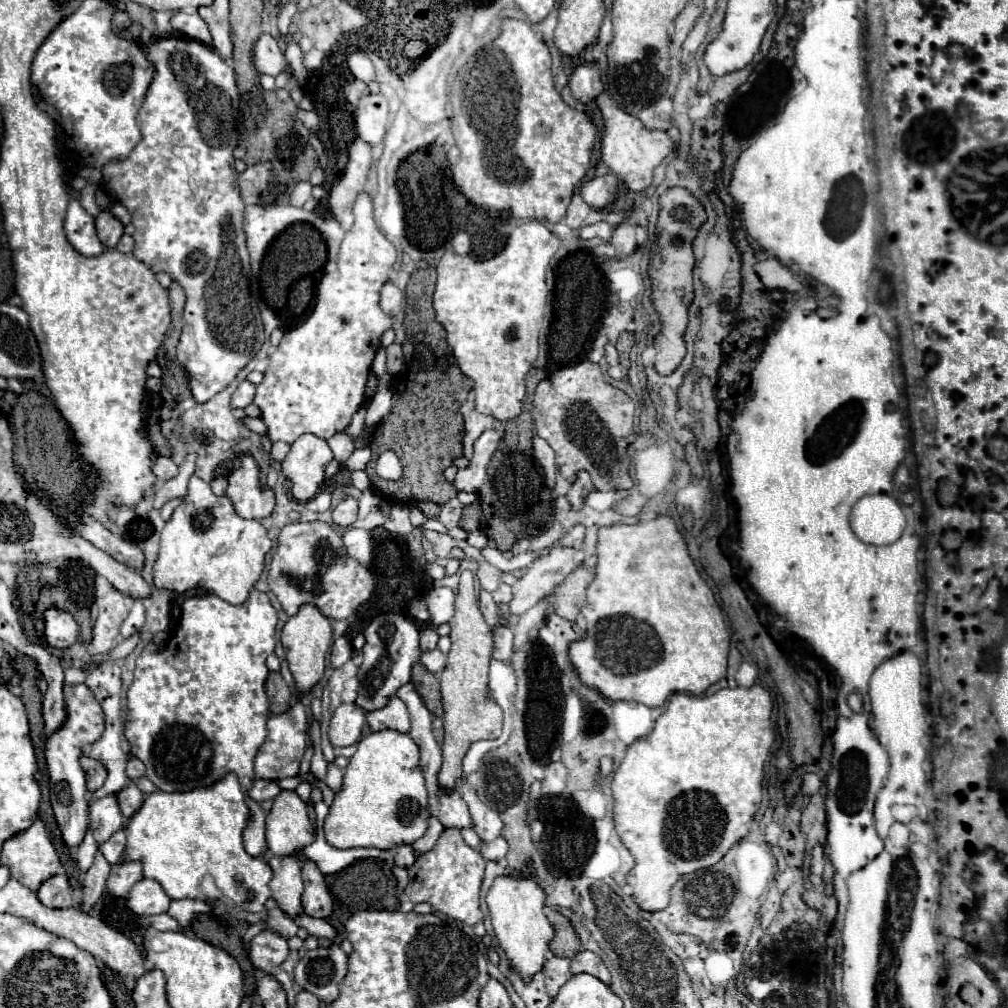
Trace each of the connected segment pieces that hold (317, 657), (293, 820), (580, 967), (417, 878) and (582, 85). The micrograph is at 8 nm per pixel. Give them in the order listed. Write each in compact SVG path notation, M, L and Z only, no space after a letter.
M305 603L299 607L297 615L289 617L281 631L281 643L289 661L289 669L297 681L301 693L309 691L321 677L325 669L325 653L331 645L331 621L313 605Z
M283 789L275 799L265 819L267 847L273 855L295 855L311 841L315 831L311 827L307 805L295 791Z
M581 951L575 959L571 959L571 973L589 973L593 977L597 977L601 983L609 985L611 977L609 977L609 969L603 965L603 961L591 953L591 951Z
M445 829L439 835L435 847L419 855L415 863L407 869L409 883L405 887L405 893L413 903L429 903L437 913L443 913L467 925L475 925L483 921L483 913L479 909L479 887L483 881L483 869L483 855L463 841L461 831Z
M579 65L569 77L569 89L571 89L571 95L583 105L597 99L597 95L601 95L603 91L597 69L593 65Z

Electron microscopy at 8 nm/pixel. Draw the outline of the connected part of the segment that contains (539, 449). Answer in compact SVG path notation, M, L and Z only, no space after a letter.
M539 435L533 437L533 449L535 449L535 459L539 461L539 465L545 471L545 481L547 487L555 485L555 475L557 475L557 467L555 467L555 453L549 447L549 443L545 439L541 439Z

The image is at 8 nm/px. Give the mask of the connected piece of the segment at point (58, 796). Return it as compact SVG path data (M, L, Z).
M79 683L73 687L65 687L67 697L67 725L59 729L59 733L53 733L47 739L45 747L45 759L51 775L51 805L57 819L57 827L61 831L61 837L67 847L77 847L83 843L85 831L89 827L89 803L85 799L85 773L79 765L79 757L83 755L83 747L91 745L91 741L97 741L105 719L103 711L99 709L99 703L95 697L91 697L91 691Z

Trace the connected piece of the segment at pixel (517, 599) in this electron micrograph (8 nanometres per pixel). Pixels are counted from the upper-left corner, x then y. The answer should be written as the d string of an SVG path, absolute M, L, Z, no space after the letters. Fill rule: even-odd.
M555 545L547 555L535 559L523 577L513 585L513 599L509 603L513 615L523 615L527 609L537 605L547 593L551 593L575 567L573 547Z

